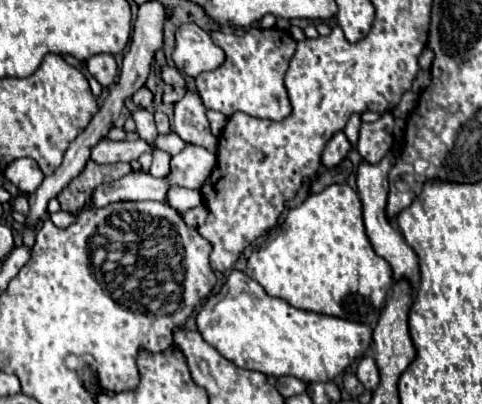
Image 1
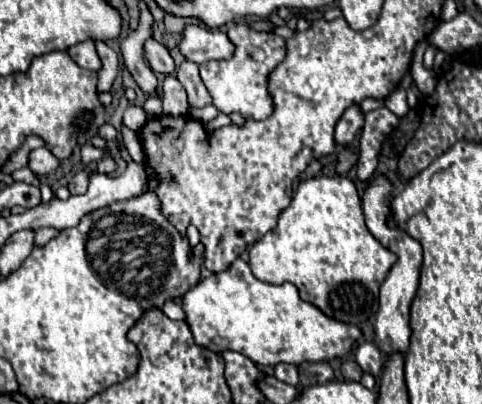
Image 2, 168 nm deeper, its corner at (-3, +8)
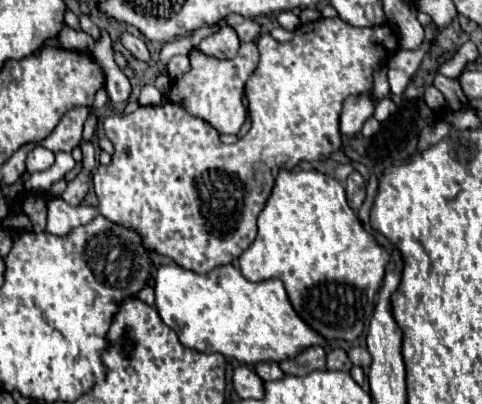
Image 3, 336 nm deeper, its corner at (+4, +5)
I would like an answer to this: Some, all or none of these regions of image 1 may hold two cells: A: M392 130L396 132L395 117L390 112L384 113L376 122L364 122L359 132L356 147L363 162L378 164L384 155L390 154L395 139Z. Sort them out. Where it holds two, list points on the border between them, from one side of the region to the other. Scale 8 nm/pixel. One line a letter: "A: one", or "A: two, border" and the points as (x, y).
A: one

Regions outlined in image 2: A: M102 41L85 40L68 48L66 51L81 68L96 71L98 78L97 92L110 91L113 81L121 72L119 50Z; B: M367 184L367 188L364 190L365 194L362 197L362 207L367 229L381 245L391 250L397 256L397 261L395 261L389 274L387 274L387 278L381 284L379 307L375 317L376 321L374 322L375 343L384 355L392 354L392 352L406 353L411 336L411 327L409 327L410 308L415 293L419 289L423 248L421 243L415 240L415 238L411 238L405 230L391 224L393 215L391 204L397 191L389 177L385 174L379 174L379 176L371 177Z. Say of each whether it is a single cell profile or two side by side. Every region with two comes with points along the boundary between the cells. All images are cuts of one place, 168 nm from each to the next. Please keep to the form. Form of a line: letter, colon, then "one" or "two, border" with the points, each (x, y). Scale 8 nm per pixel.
A: two, border (95, 43), (95, 51), (99, 59), (99, 66), (95, 70)
B: one

